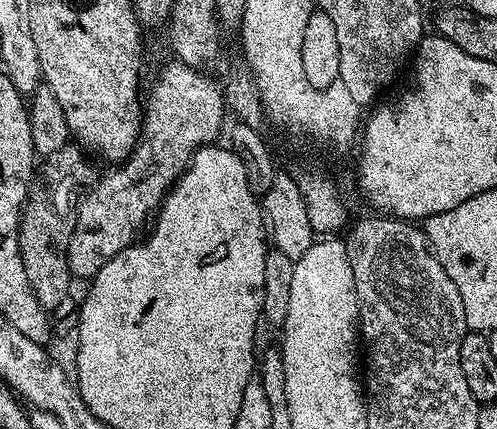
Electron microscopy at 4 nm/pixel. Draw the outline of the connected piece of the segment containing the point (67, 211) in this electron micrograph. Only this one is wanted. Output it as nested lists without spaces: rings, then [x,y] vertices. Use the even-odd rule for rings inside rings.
[[[76,143],[64,145],[55,155],[44,158],[40,162],[39,172],[35,180],[30,184],[29,197],[25,200],[25,208],[21,214],[21,258],[23,267],[27,271],[27,283],[31,291],[35,291],[35,299],[47,310],[54,311],[65,301],[65,296],[69,293],[69,281],[71,274],[67,263],[67,247],[71,243],[71,235],[75,227],[77,218],[77,206],[83,196],[83,191],[88,191],[97,184],[99,172],[88,161],[86,150]]]

